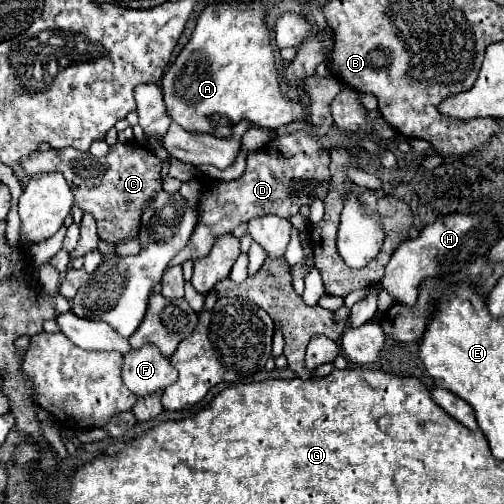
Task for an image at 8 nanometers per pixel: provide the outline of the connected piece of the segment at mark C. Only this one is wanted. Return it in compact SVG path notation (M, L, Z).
M116 142L108 150L108 154L100 158L92 156L90 152L78 152L74 148L36 152L22 160L22 168L26 170L28 176L44 172L62 172L74 190L76 204L96 218L98 236L112 244L124 238L138 236L142 208L146 206L148 200L156 196L156 192L162 190L160 178L162 160L136 142L130 144Z

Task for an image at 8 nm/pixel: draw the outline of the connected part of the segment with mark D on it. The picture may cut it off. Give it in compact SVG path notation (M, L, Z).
M304 130L274 138L264 150L246 156L246 172L232 182L214 180L202 194L198 202L198 228L194 228L188 246L172 260L172 264L182 264L182 260L196 260L210 252L216 236L230 234L236 226L248 224L256 216L278 214L282 218L296 216L300 206L310 206L312 200L324 200L330 190L330 152L320 144L320 140Z

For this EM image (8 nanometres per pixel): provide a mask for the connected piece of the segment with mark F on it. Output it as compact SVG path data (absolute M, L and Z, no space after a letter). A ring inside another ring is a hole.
M146 344L140 350L124 354L122 380L130 392L144 398L174 384L178 380L178 370L158 352L156 346Z

